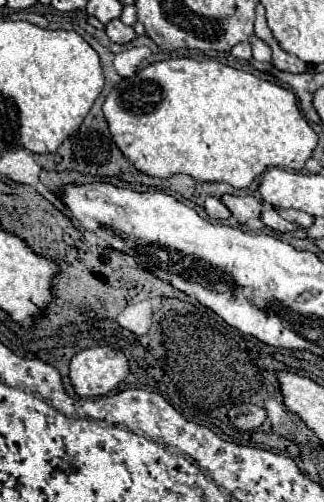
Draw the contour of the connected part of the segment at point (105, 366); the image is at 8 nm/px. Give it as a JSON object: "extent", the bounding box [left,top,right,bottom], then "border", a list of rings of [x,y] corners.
{"extent":[69,347,129,397],"border":[[[95,347],[77,353],[69,365],[75,393],[81,397],[101,397],[117,389],[129,375],[127,357],[113,347]]]}

